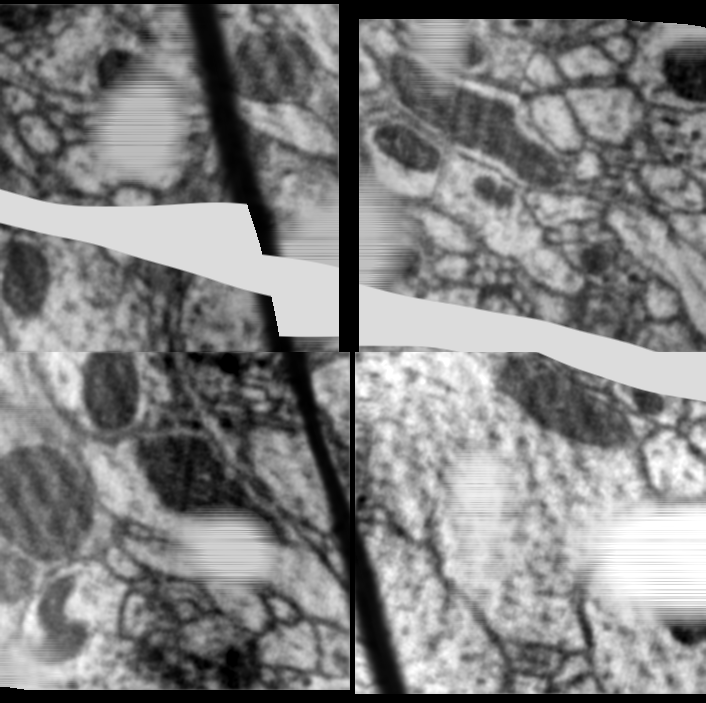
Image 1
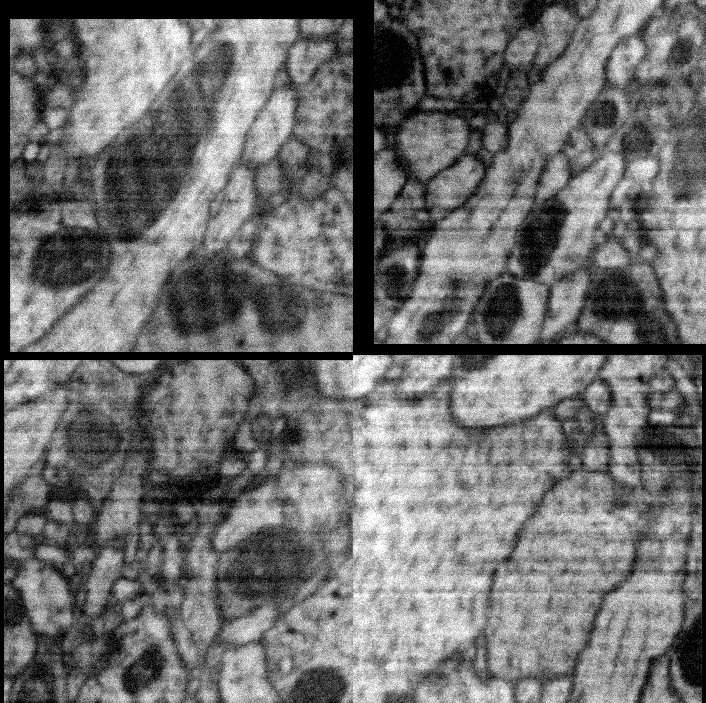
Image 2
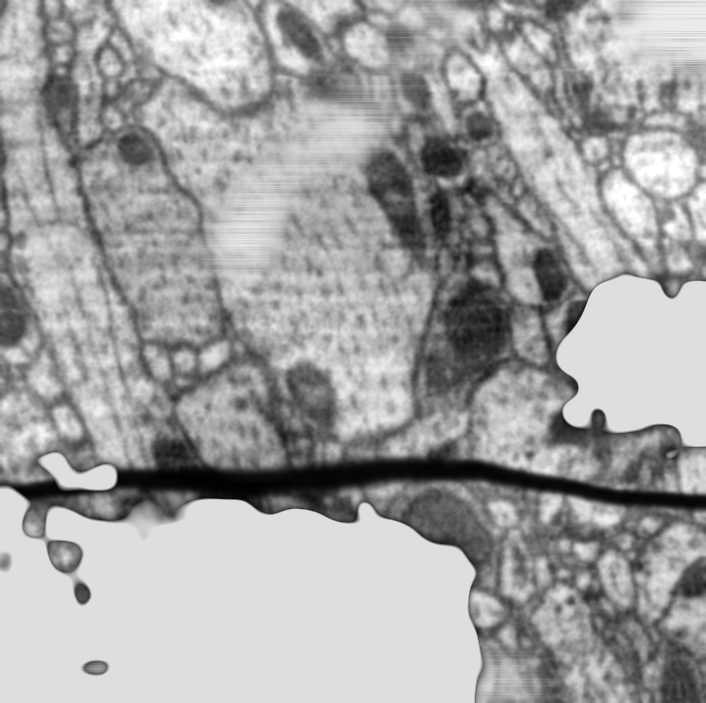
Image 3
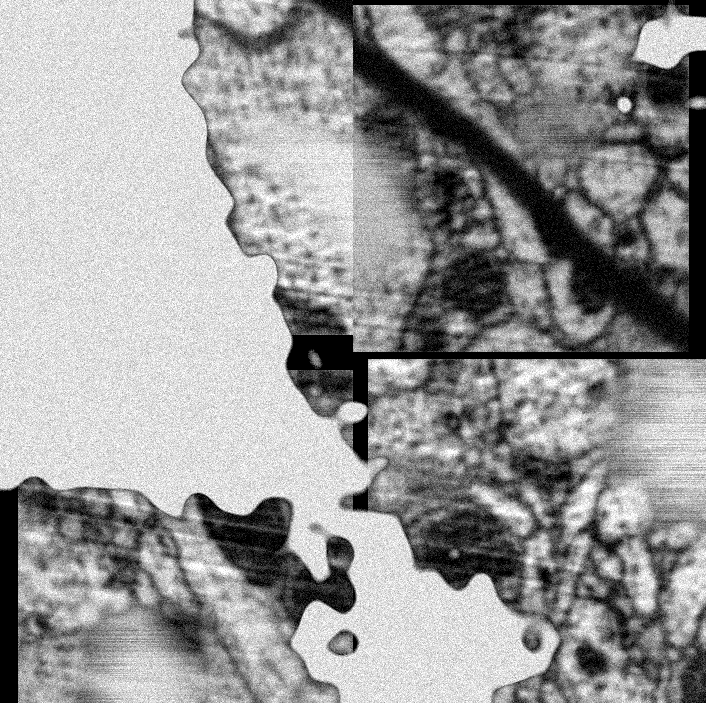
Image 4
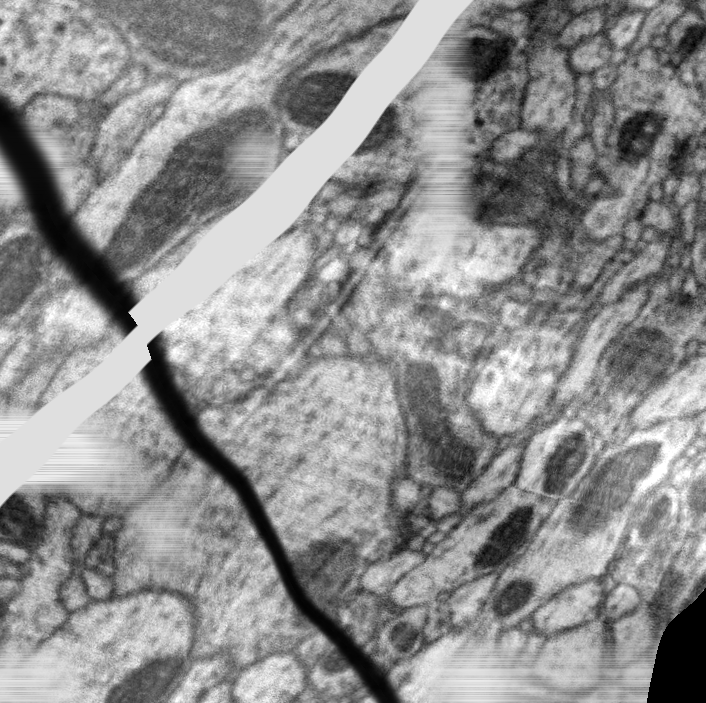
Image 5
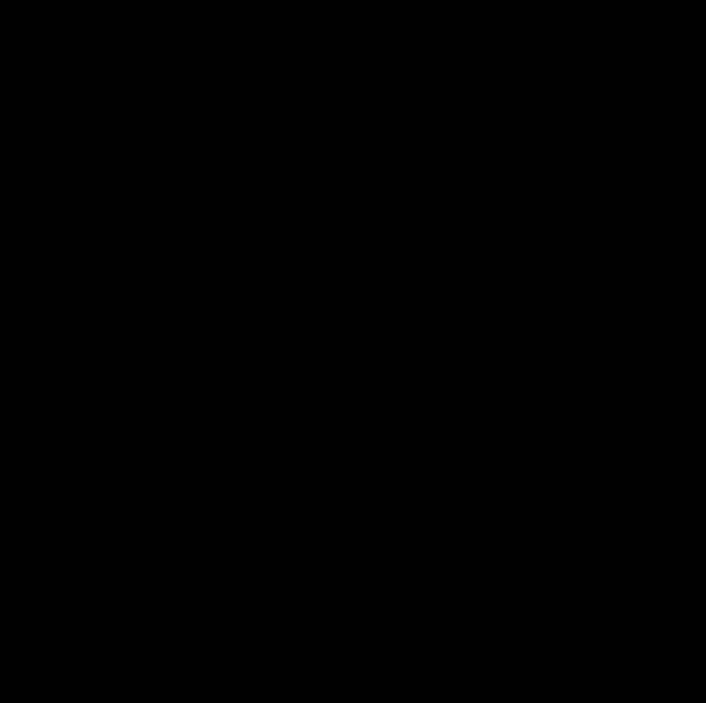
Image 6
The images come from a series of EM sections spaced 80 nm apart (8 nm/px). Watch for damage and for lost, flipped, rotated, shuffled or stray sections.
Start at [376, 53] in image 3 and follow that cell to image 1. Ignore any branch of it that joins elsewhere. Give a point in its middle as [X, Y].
[676, 472]

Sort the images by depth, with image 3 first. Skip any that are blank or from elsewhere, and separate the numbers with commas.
3, 4, 2, 5, 1

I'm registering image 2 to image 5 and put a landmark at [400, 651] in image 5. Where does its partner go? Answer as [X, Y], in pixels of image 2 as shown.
[603, 104]

